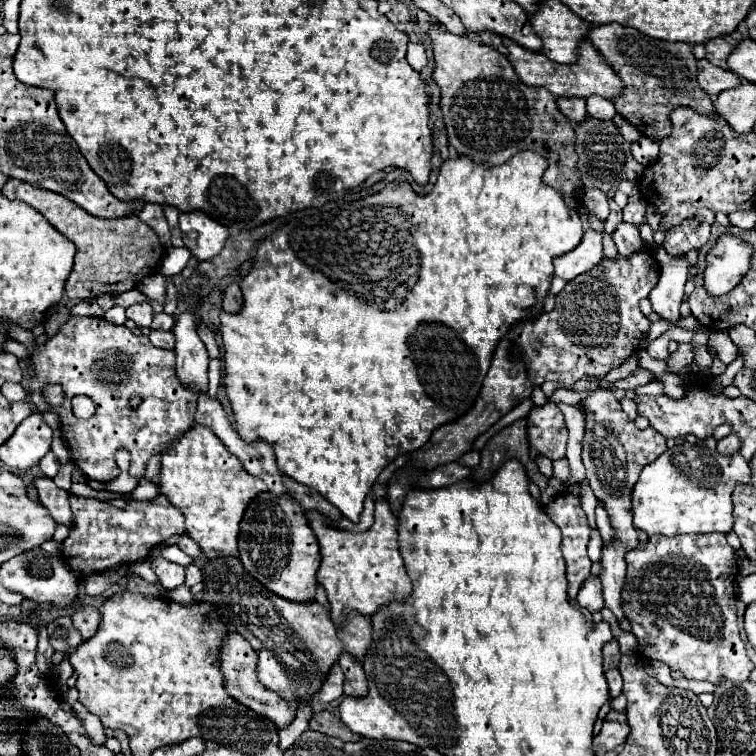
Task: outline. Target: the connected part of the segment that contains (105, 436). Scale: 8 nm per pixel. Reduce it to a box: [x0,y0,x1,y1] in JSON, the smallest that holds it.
[30,317,196,483]

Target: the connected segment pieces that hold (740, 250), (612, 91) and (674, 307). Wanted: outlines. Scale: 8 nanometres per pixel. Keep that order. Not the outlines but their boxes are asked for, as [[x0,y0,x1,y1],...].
[[704,233,752,297],[504,39,624,101],[648,247,688,325]]

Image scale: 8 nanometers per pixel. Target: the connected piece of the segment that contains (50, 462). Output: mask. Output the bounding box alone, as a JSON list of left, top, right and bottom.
[38,451,60,477]

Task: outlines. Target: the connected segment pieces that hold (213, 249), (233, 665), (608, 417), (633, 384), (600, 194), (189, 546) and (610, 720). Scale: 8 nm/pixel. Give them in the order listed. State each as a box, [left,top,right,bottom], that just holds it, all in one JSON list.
[[180,213,228,261],[222,633,294,729],[580,389,666,619],[616,369,658,391],[582,189,608,221],[166,535,200,559],[592,711,630,751]]

